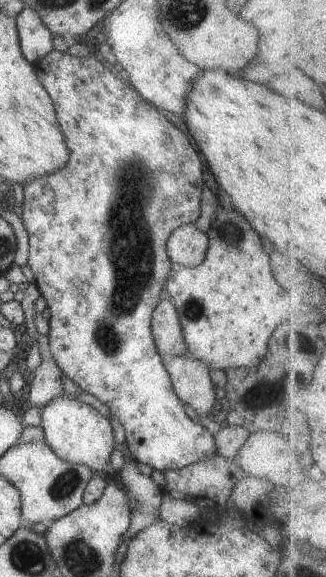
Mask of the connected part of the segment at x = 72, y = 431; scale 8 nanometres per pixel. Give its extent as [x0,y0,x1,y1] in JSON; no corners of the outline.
[40,394,116,474]

